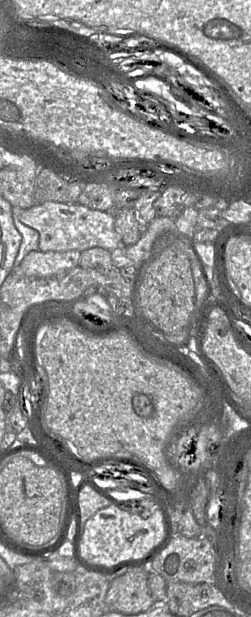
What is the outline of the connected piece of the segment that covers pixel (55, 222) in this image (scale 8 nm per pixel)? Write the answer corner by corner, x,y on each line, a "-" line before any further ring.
47,201
22,210
20,221
39,233
39,251
80,252
100,247
108,251
123,246
121,236
115,230
114,213
90,209
79,203

